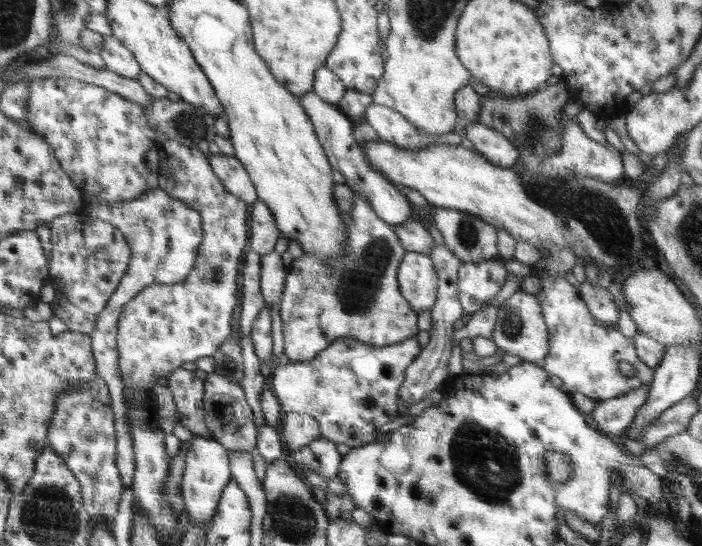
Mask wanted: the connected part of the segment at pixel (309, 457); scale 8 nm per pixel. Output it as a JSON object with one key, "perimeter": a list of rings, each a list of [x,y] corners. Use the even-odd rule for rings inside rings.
{"perimeter":[[[321,437],[310,445],[298,450],[297,460],[304,464],[314,474],[332,480],[338,477],[338,470],[342,457],[336,449],[337,445],[325,437]]]}

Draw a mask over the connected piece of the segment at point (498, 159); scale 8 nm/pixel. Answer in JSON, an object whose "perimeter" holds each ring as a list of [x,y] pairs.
{"perimeter":[[[474,122],[466,125],[463,133],[472,142],[474,151],[488,162],[502,167],[512,167],[517,162],[517,148],[500,131]]]}

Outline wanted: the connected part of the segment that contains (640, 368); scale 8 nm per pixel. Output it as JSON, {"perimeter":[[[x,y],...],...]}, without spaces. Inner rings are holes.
{"perimeter":[[[542,275],[540,292],[535,298],[542,310],[550,346],[548,355],[540,365],[543,370],[562,380],[563,391],[568,394],[581,392],[599,402],[619,398],[642,385],[650,385],[654,369],[645,366],[638,359],[633,338],[626,338],[617,329],[608,331],[595,320],[580,299],[579,290],[565,277]],[[620,362],[632,365],[636,369],[636,375],[629,378],[621,374]]]}

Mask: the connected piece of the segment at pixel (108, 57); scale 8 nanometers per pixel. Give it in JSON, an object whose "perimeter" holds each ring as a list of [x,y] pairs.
{"perimeter":[[[114,36],[104,37],[104,42],[99,54],[105,62],[106,69],[120,74],[120,76],[124,76],[124,78],[137,80],[140,72],[143,71],[132,52]]]}

